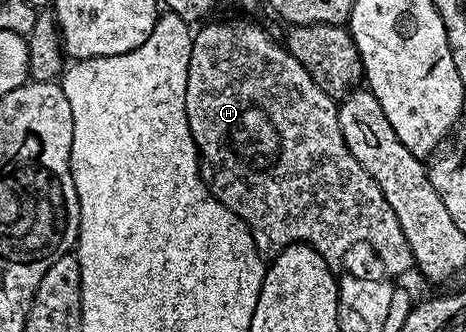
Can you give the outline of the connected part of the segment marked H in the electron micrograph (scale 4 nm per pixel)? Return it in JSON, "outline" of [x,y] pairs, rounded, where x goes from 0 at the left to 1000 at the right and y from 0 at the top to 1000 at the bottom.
{"outline":[[[444,63],[427,87],[436,90],[416,102],[412,169],[403,193],[403,253],[395,289],[403,373],[425,449],[425,497],[433,506],[433,536],[442,545],[442,560],[455,578],[455,590],[464,590],[464,602],[472,602],[472,614],[481,614],[491,633],[506,639],[506,651],[515,651],[515,663],[524,663],[524,675],[541,699],[541,723],[549,735],[549,747],[564,771],[597,765],[607,747],[624,741],[631,729],[655,729],[670,750],[685,753],[700,780],[719,783],[717,777],[738,774],[766,729],[788,729],[811,762],[822,807],[830,813],[822,816],[830,828],[848,831],[845,825],[871,825],[878,813],[886,816],[891,798],[884,747],[876,747],[876,735],[867,723],[867,699],[858,687],[833,602],[824,602],[807,542],[798,542],[798,530],[790,530],[790,518],[781,518],[781,506],[773,506],[773,494],[755,470],[755,458],[747,458],[747,434],[738,434],[738,410],[725,392],[727,310],[674,250],[670,229],[661,229],[661,217],[652,217],[644,181],[635,181],[635,169],[627,169],[599,117],[594,127],[575,93],[560,90],[549,69],[459,63]]]}

